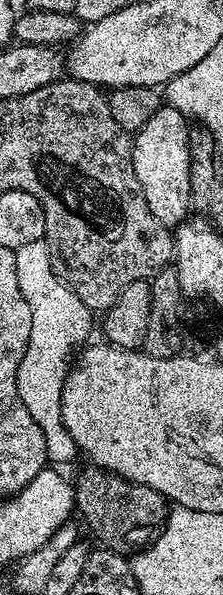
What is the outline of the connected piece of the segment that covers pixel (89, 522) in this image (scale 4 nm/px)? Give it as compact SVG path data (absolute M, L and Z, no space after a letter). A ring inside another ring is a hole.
M87 467L74 477L76 495L75 512L80 513L79 520L83 528L97 537L103 548L123 553L135 554L152 544L160 536L170 512L169 502L158 491L145 485L128 481L95 467ZM88 528L88 529L87 529Z

